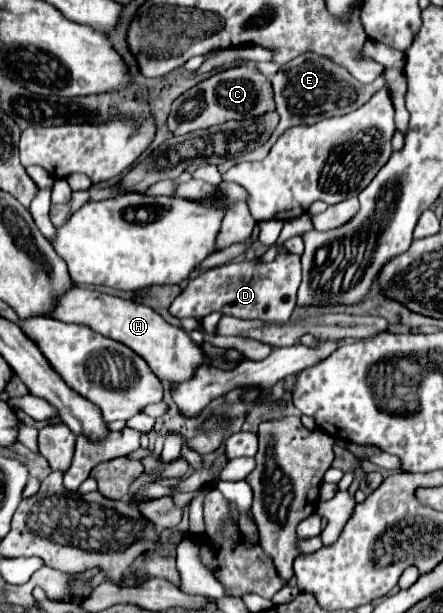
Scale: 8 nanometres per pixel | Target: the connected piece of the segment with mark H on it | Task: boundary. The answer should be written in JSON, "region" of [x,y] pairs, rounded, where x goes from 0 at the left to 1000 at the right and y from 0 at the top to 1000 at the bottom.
{"region":[[[163,467],[158,473],[131,483],[131,493],[122,493],[122,502],[108,509],[108,515],[153,529],[199,532],[203,538],[239,551],[275,558],[280,564],[302,571],[316,584],[325,584],[339,604],[375,626],[429,620],[447,594],[470,594],[470,584],[456,577],[451,564],[438,561],[411,535],[379,529],[339,499],[325,499],[298,489],[280,489],[280,486],[185,470],[185,467]]]}

